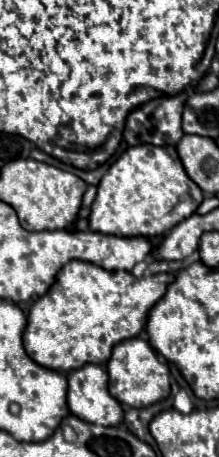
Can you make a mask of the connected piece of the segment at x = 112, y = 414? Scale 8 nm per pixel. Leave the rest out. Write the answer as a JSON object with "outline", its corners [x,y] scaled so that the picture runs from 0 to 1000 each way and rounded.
{"outline":[[[384,799],[311,816],[311,891],[374,921],[539,930],[557,886],[493,860],[493,816],[457,799]]]}

